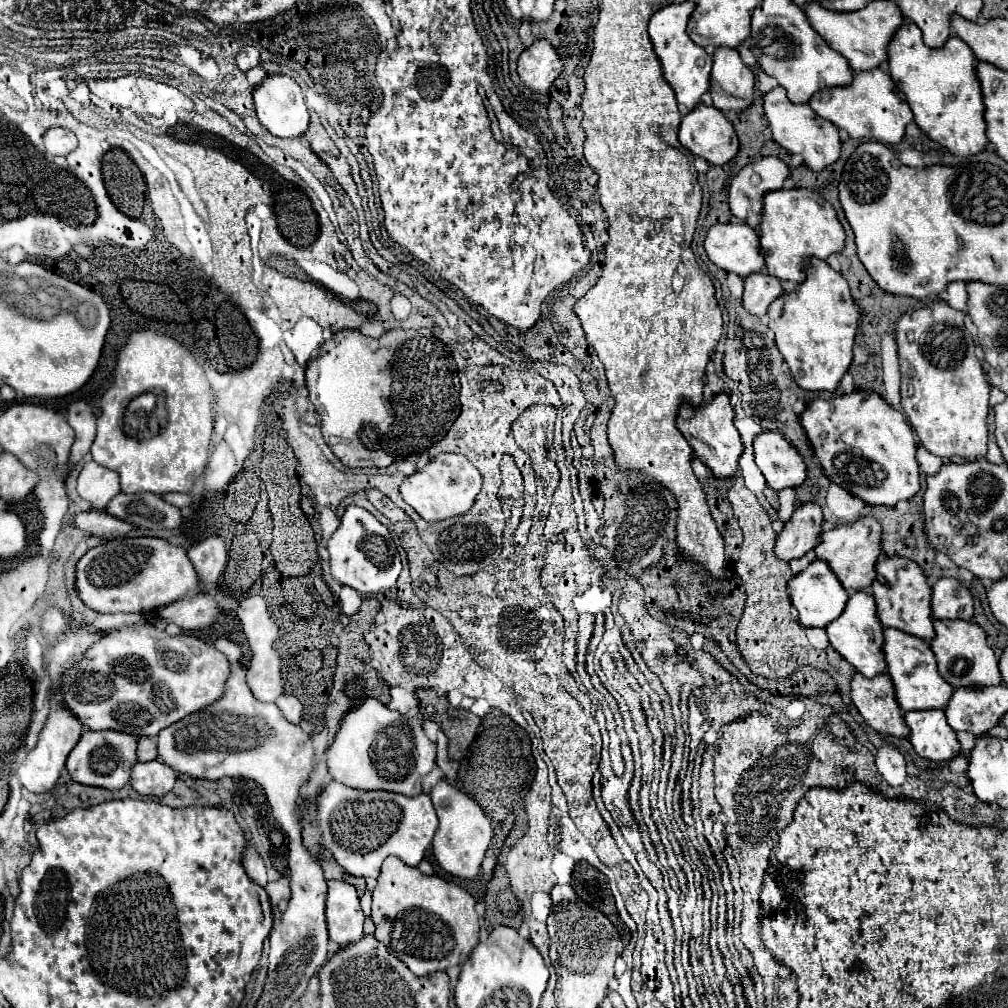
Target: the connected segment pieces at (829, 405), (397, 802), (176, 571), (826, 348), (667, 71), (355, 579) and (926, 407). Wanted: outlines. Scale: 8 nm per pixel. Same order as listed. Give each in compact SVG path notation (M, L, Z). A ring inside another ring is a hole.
M854 391L850 395L834 397L834 399L814 399L806 411L800 415L800 423L814 447L814 455L818 457L828 479L852 495L860 497L868 505L886 505L894 507L902 499L912 499L920 491L920 467L916 461L916 437L906 423L904 415L892 409L878 393L874 391Z
M330 781L316 797L304 799L300 817L304 845L316 859L332 857L346 873L364 879L376 879L382 861L390 855L416 867L424 859L438 829L438 817L426 793L404 797L390 791L360 791L338 781Z
M156 537L112 539L92 547L76 565L78 599L98 613L144 613L200 593L186 549Z
M812 259L812 275L792 293L780 295L768 309L768 327L776 335L776 347L784 355L790 373L804 391L836 391L852 363L852 347L862 309L850 295L846 279L826 261Z
M694 1L668 5L656 11L648 23L648 33L654 45L654 53L662 63L664 77L676 91L678 103L686 105L688 109L694 109L698 103L702 103L702 95L710 89L710 69L712 69L712 57L704 51L704 47L698 47L686 33L686 25L694 7L696 7Z
M350 505L342 515L340 527L332 533L326 545L330 553L330 571L336 581L350 585L362 595L376 595L392 589L400 575L400 557L390 537L390 531L366 509Z
M936 301L928 307L904 313L896 321L896 345L902 371L902 407L910 425L916 429L922 445L936 457L948 461L950 457L984 459L988 453L988 397L990 385L982 371L982 363L976 357L976 345L966 331L966 313L952 309L944 301Z

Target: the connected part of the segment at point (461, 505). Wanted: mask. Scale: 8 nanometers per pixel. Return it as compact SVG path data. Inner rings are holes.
M440 453L424 469L406 477L400 485L400 493L402 493L402 499L410 507L414 507L424 521L432 523L432 521L444 521L466 513L474 505L474 499L480 493L480 487L482 487L482 475L464 455Z

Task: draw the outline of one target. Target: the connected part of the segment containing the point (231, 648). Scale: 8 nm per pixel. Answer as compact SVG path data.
M220 638L216 640L216 649L222 651L230 663L238 661L240 659L240 647L235 642L230 641L226 638Z

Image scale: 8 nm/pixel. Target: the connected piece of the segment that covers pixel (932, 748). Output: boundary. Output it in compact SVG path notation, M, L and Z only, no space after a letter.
M910 711L904 719L910 727L910 743L918 755L930 761L950 761L960 753L960 743L944 711Z

